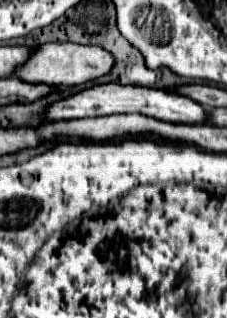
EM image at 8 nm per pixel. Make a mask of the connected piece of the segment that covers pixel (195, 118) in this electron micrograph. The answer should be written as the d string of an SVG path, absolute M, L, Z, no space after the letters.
M100 84L76 96L64 98L48 110L48 118L50 120L72 120L72 118L130 114L130 112L144 114L144 116L164 120L164 122L172 122L172 124L206 124L208 122L208 110L200 106L198 102L190 100L188 96L182 96L170 90L156 90L156 88L144 88L144 86L134 88L134 86L120 86L120 84Z

